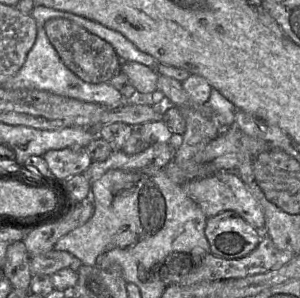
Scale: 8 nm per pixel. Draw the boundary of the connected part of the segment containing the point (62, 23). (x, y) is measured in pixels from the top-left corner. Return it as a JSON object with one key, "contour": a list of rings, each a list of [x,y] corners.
{"contour":[[[52,18],[45,23],[44,29],[64,65],[83,81],[105,83],[120,72],[122,61],[113,47],[77,23],[66,18]]]}

